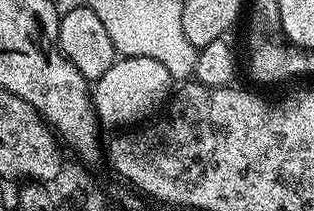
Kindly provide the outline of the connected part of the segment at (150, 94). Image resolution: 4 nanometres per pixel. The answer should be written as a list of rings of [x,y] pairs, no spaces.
[[[151,56],[118,57],[117,61],[111,64],[111,68],[107,68],[107,72],[103,72],[103,76],[99,76],[99,80],[91,86],[97,121],[102,127],[136,127],[152,119],[170,101],[174,86],[175,80],[171,72],[167,72],[167,68],[159,64],[159,60],[151,60]]]

